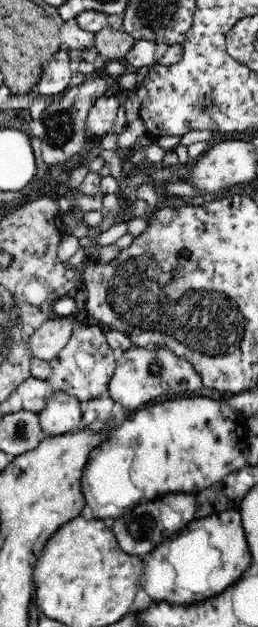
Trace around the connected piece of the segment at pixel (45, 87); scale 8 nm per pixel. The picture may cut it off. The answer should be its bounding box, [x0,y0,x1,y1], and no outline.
[34,50,72,96]

